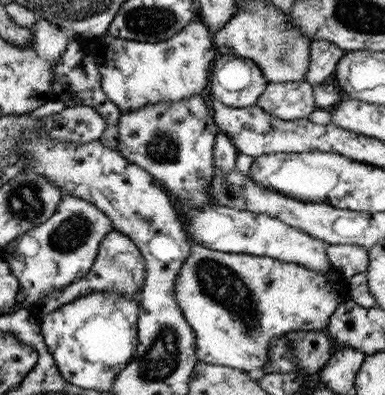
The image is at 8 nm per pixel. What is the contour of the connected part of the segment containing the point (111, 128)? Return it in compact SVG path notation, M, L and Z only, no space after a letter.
M77 39L70 41L65 51L59 56L59 59L53 66L53 99L62 102L64 107L68 106L90 106L102 119L104 119L105 127L97 138L103 146L107 146L112 150L118 150L117 139L117 120L119 116L118 107L114 106L106 98L101 91L99 74L93 59L94 56L86 53L83 47L83 41Z

